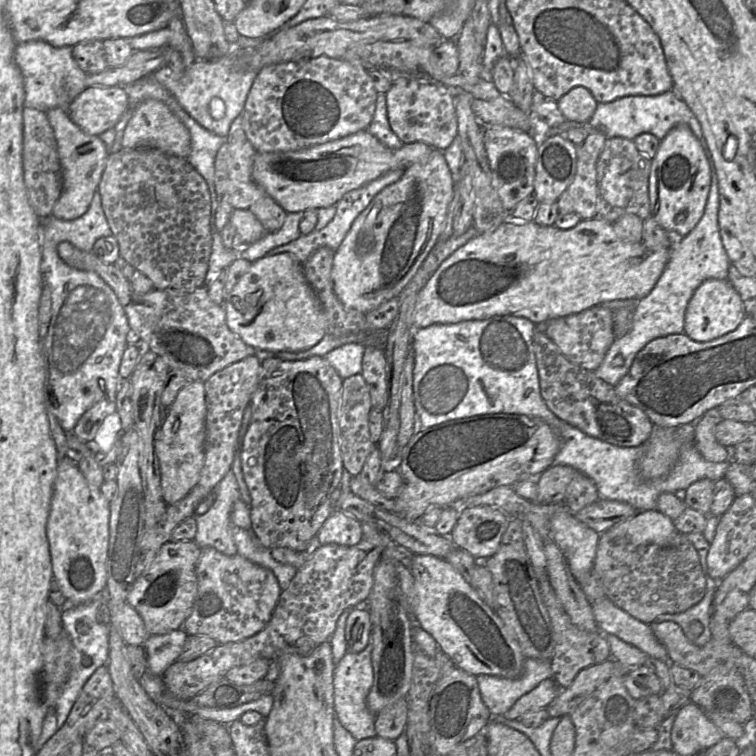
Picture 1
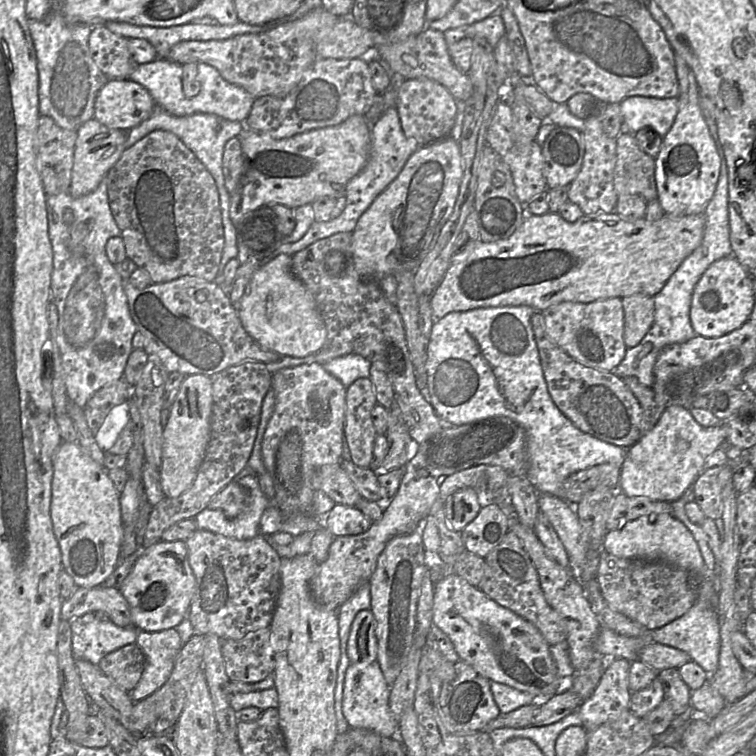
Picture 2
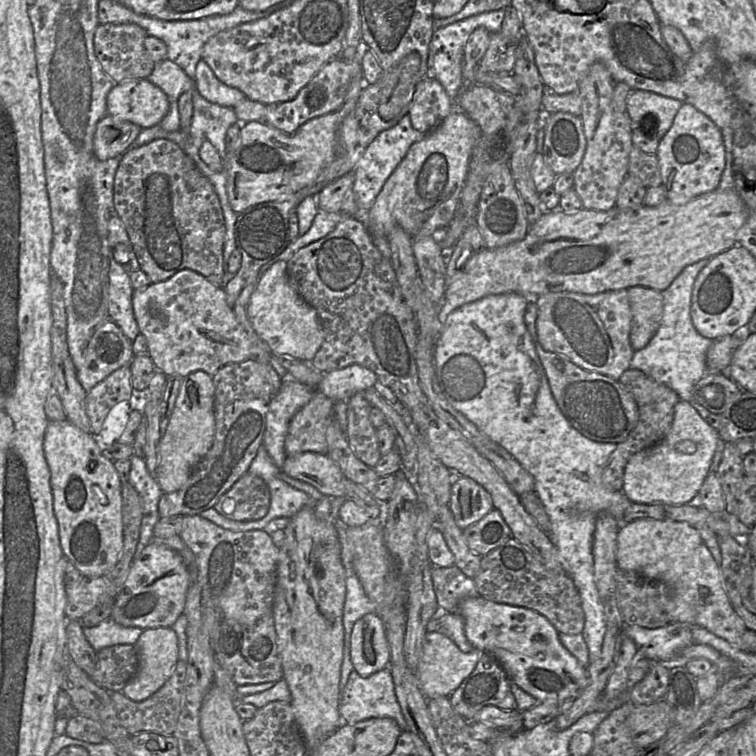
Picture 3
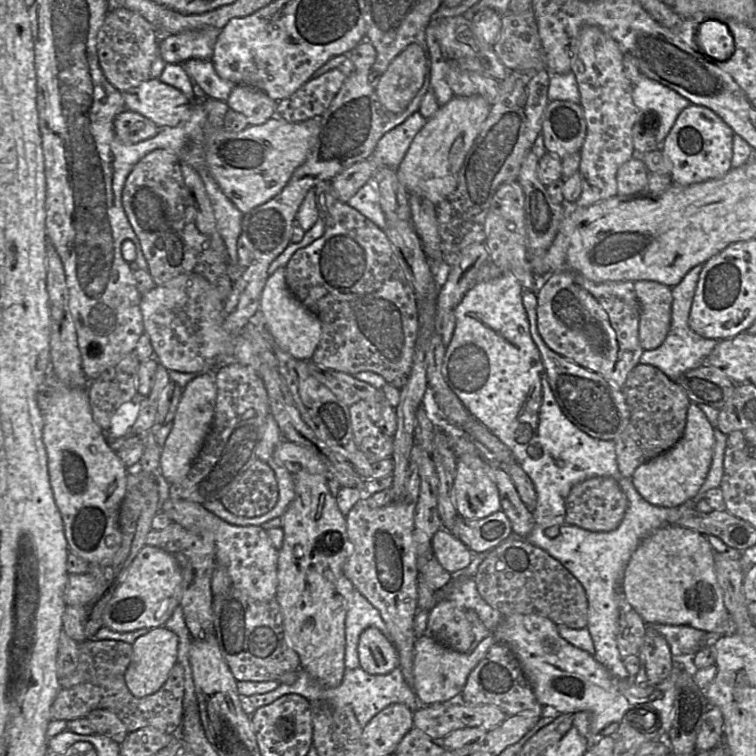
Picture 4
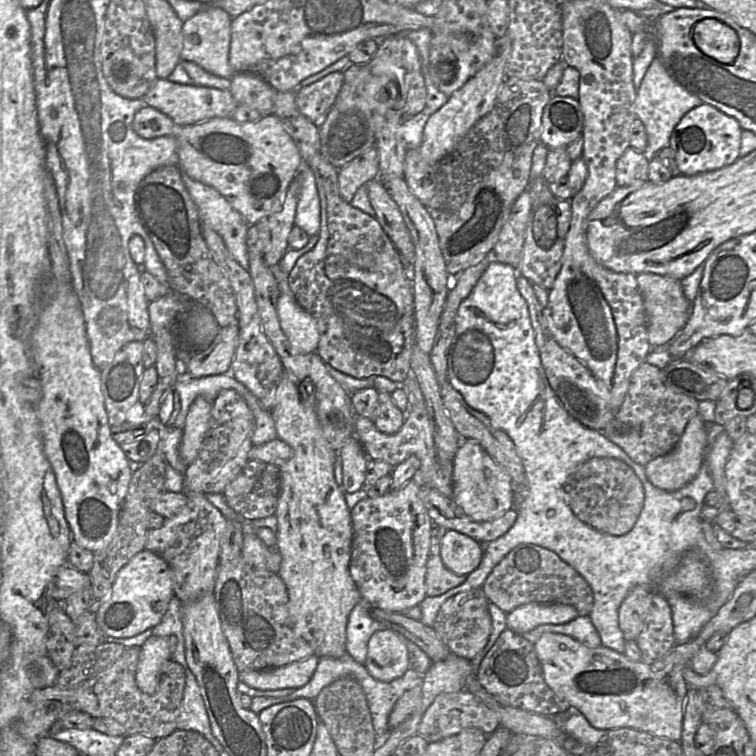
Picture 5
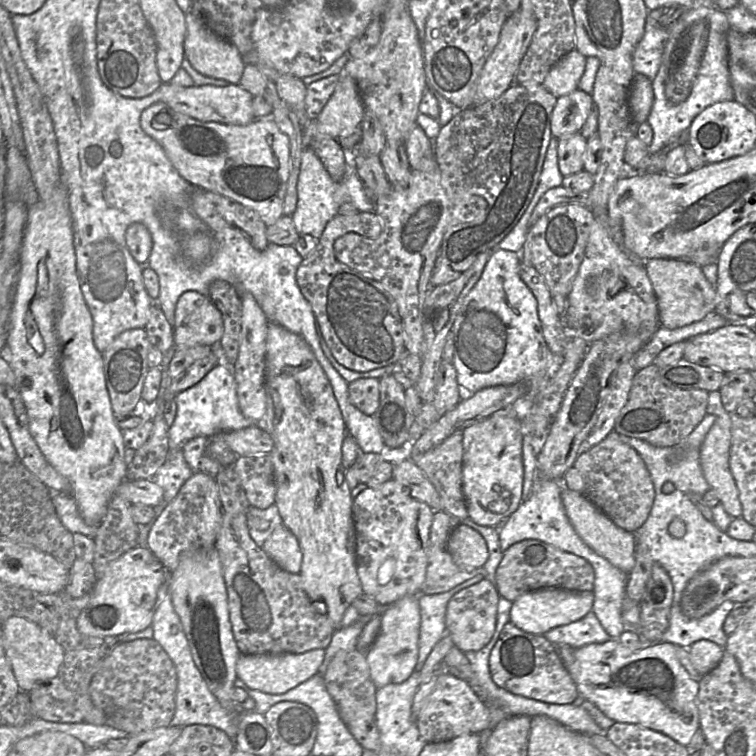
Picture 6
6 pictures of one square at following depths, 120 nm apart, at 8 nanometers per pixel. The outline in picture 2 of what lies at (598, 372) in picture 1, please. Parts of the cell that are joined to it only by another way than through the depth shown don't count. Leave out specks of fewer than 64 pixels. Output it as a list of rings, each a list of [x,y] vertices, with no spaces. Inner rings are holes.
[[[725,158],[721,159],[717,186],[703,214],[705,226],[700,245],[682,261],[662,290],[653,296],[654,321],[651,328],[638,345],[627,348],[625,357],[613,370],[613,373],[621,379],[633,376],[641,384],[652,387],[653,369],[660,351],[668,345],[684,343],[696,336],[689,319],[693,290],[703,273],[713,262],[733,255],[729,239],[728,169]]]

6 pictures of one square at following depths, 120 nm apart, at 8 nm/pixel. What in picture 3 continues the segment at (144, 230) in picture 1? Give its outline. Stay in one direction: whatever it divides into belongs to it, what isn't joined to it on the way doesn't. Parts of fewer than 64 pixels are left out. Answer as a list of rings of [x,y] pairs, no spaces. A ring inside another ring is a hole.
[[[166,138],[154,139],[149,143],[138,146],[136,148],[129,148],[122,155],[115,174],[113,189],[114,205],[119,217],[121,218],[126,228],[132,250],[136,254],[137,260],[140,265],[140,269],[148,275],[151,282],[156,283],[167,280],[178,271],[182,269],[189,269],[201,274],[214,285],[223,287],[224,280],[223,246],[226,233],[223,211],[219,202],[219,198],[212,184],[205,176],[202,176],[202,178],[200,179],[201,180],[200,186],[197,187],[189,186],[186,180],[186,175],[191,169],[194,168],[197,168],[197,166],[191,159],[191,157],[188,156],[177,143]]]

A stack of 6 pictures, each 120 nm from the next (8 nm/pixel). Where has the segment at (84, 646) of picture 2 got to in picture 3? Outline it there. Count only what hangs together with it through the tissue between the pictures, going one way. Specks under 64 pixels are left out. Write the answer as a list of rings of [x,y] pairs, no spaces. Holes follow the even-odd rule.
[[[111,618],[83,629],[86,639],[96,652],[113,645],[135,645],[142,631],[142,628],[123,626]]]

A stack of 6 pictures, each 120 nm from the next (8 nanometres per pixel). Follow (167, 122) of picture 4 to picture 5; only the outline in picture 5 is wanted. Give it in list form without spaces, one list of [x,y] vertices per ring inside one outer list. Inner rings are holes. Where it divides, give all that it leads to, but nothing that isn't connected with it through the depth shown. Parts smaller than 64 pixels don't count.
[[[162,78],[153,83],[143,99],[148,106],[163,112],[179,125],[192,125],[214,117],[231,118],[238,106],[229,89],[220,90],[195,84],[183,85]]]

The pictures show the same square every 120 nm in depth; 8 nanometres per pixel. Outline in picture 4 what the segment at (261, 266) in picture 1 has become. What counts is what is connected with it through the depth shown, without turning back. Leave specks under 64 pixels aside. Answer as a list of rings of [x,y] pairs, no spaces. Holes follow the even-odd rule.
[[[280,267],[268,276],[261,294],[259,311],[278,347],[297,360],[312,361],[321,338],[321,324],[318,317],[291,293],[285,280],[285,271],[286,267]]]

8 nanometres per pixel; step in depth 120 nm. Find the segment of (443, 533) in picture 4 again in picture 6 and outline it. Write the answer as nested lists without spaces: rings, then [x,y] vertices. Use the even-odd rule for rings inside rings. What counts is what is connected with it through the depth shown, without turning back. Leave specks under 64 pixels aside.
[[[464,523],[456,526],[449,535],[447,550],[454,563],[468,571],[483,567],[489,556],[484,537]]]

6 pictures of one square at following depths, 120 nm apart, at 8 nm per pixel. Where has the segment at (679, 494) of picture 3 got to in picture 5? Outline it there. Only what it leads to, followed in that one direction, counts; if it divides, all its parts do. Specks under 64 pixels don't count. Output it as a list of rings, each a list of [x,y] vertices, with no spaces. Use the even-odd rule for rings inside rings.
[[[697,414],[689,420],[680,440],[670,452],[644,466],[646,477],[656,488],[676,491],[696,477],[707,449],[705,422]]]

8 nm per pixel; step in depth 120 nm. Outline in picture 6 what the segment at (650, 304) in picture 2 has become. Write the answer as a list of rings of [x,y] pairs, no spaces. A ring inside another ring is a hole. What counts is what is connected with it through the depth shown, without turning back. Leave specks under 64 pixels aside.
[[[654,258],[644,261],[658,306],[659,327],[676,329],[697,322],[714,312],[715,287],[706,279],[701,267],[689,260]]]

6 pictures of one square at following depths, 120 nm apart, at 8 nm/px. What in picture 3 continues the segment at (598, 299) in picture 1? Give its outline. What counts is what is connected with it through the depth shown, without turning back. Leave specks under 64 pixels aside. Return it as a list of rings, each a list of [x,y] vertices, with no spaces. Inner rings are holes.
[[[716,189],[688,201],[667,199],[656,207],[620,209],[615,206],[607,211],[582,208],[573,213],[550,210],[530,226],[524,239],[496,249],[484,248],[471,258],[463,273],[445,288],[437,311],[440,327],[453,310],[488,295],[514,292],[536,302],[541,294],[563,291],[593,295],[643,286],[662,292],[687,265],[710,259],[737,245],[737,233],[747,215],[747,208],[734,189]]]

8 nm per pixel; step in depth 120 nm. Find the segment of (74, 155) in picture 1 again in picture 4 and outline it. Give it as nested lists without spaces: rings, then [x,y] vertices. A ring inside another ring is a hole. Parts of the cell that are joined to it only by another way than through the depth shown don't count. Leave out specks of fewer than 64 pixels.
[[[130,110],[118,114],[113,124],[118,139],[129,144],[152,138],[161,129],[150,119]]]

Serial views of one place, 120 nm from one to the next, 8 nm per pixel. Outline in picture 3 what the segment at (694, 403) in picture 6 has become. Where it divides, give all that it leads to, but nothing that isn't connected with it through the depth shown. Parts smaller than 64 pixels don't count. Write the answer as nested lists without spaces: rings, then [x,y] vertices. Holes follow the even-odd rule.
[[[629,368],[622,373],[618,381],[633,395],[638,406],[639,418],[627,439],[617,444],[603,467],[602,482],[611,491],[622,490],[625,467],[631,456],[657,444],[668,434],[674,419],[675,405],[680,400],[674,390],[656,382],[640,370]]]

